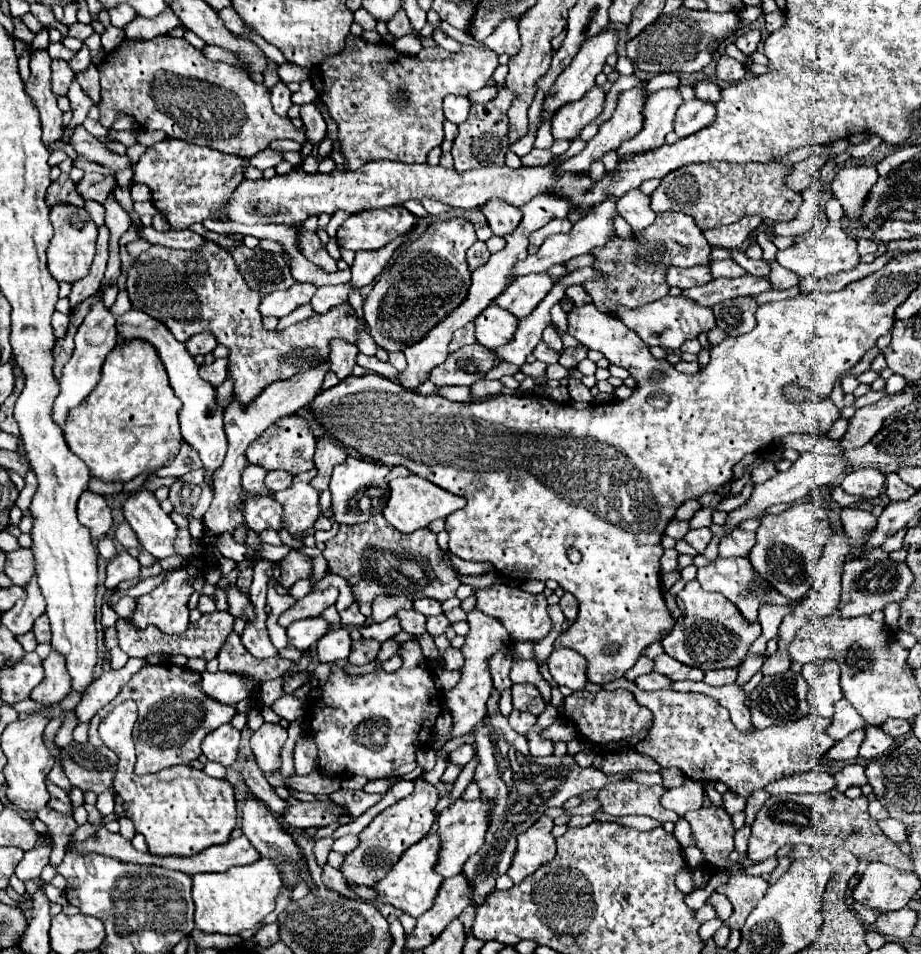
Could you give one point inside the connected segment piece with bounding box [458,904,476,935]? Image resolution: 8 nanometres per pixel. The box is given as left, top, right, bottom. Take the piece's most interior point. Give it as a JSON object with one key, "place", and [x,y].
{"place":[467,916]}

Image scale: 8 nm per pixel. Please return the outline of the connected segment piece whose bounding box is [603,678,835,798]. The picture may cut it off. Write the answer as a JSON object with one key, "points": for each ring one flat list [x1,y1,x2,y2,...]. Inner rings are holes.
{"points":[[627,678,603,684,603,688,629,690,639,704,645,704,653,712,655,722,649,738,635,744,635,752,649,756,661,768,679,768,685,778,695,782,723,782,731,792,743,798,747,798,753,790,765,788,773,780,813,770,825,752,835,744,825,732,831,720,813,714,789,724,739,734,729,718,727,708,709,696,673,690,645,692]]}

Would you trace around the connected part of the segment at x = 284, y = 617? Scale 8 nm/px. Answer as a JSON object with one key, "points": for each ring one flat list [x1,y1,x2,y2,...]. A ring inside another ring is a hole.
{"points":[[327,588,327,590,311,590,305,598,297,600,293,608,289,608,287,612,281,614,279,618,279,626,287,628,291,622,301,620,301,618,311,618,311,616,319,616,325,608,329,608,335,600,337,600,337,590,335,588]]}

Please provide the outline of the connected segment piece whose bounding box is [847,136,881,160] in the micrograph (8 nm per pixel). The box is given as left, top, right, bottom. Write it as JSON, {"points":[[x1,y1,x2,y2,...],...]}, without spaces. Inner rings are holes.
{"points":[[869,136,865,142,861,142,861,144,855,144,855,146,849,146,847,148,847,154,851,156,851,158,865,158,865,156,869,156,877,146,879,146,881,142,875,138,875,136]]}

